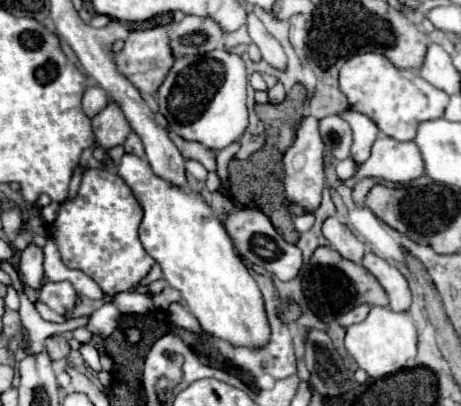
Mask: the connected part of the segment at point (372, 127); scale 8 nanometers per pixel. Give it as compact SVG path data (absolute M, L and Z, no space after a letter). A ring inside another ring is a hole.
M347 111L347 113L343 113L343 119L345 119L345 121L351 125L351 129L353 129L351 157L353 157L353 161L357 163L357 167L361 167L361 165L367 161L369 153L371 153L371 145L373 145L373 141L377 139L379 129L377 129L377 125L375 125L369 117L365 117L363 113L357 113L357 111Z

